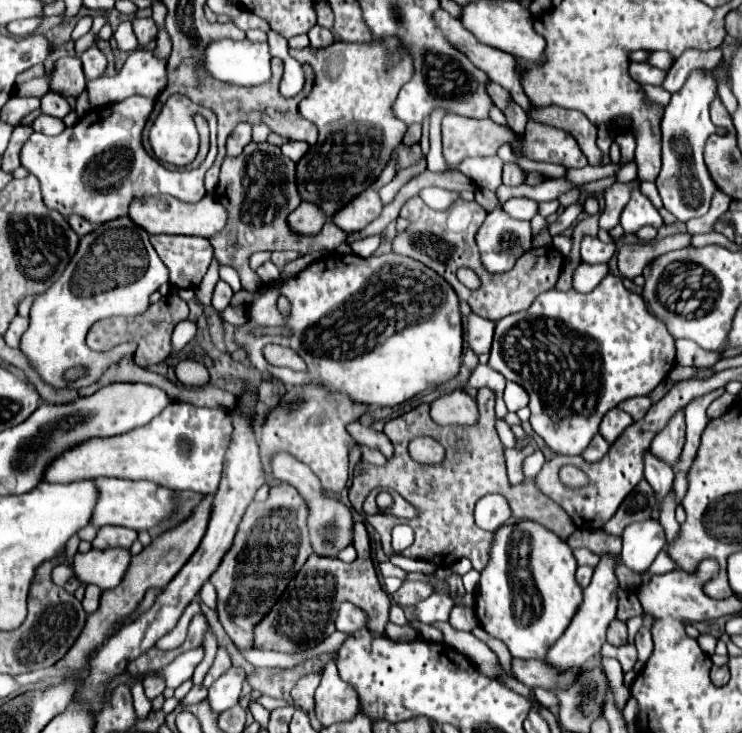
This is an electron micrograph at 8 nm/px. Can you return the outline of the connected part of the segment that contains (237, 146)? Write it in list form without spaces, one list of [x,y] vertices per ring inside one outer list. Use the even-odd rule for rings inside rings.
[[[238,124],[238,128],[234,128],[234,132],[230,134],[228,142],[226,142],[226,152],[228,156],[238,156],[246,144],[250,144],[250,132],[252,126],[250,124]]]

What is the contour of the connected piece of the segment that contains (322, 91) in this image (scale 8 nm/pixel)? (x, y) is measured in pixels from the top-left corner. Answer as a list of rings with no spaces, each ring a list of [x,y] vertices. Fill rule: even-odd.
[[[336,42],[328,46],[326,50],[314,52],[312,48],[304,50],[290,50],[294,58],[306,60],[314,72],[316,82],[308,98],[304,98],[298,106],[300,114],[314,122],[318,128],[322,126],[346,126],[348,122],[364,124],[366,128],[376,128],[382,132],[384,148],[390,154],[396,146],[400,146],[400,140],[406,132],[406,126],[400,120],[394,120],[392,104],[406,80],[410,80],[410,60],[402,60],[394,72],[386,72],[386,52],[378,48],[378,44],[348,44],[348,42]]]

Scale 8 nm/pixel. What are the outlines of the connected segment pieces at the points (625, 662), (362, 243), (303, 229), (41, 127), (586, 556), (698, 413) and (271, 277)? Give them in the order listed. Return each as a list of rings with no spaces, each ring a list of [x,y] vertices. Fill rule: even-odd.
[[[604,644],[602,652],[618,658],[624,670],[630,670],[630,668],[634,666],[634,662],[638,660],[638,652],[636,652],[636,646],[634,646],[634,644],[624,644],[622,648],[614,648],[614,646],[610,646],[610,644]]]
[[[368,236],[368,238],[362,238],[362,240],[354,240],[350,244],[352,252],[366,258],[366,256],[372,256],[376,252],[376,248],[380,246],[380,236]]]
[[[300,204],[290,216],[288,226],[298,236],[316,236],[326,222],[326,216],[314,208],[314,204]]]
[[[40,114],[40,116],[34,120],[32,128],[34,128],[36,132],[46,134],[46,136],[58,136],[58,134],[62,134],[62,132],[64,132],[64,128],[66,128],[66,126],[64,126],[64,122],[62,122],[60,118]]]
[[[578,548],[578,550],[574,550],[574,558],[576,558],[576,562],[578,562],[580,566],[582,566],[582,564],[596,566],[596,564],[600,562],[600,558],[598,558],[594,552],[586,550],[586,548]]]
[[[718,388],[718,390],[710,392],[710,394],[704,394],[704,396],[692,400],[686,406],[686,410],[684,410],[684,416],[686,416],[686,444],[684,444],[682,460],[678,462],[680,464],[678,468],[686,468],[686,460],[690,460],[690,456],[696,456],[698,444],[700,444],[700,434],[708,424],[706,410],[708,410],[710,402],[716,400],[722,392],[724,392],[724,388]]]
[[[264,262],[264,264],[256,270],[256,273],[264,284],[274,282],[274,280],[280,278],[280,270],[278,270],[272,262]]]

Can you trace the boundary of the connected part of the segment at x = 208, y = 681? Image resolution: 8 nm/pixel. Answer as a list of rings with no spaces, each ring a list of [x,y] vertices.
[[[218,648],[218,654],[216,654],[216,658],[204,678],[203,685],[206,686],[206,688],[210,688],[230,666],[232,666],[232,664],[230,664],[228,652],[226,652],[224,648]]]

